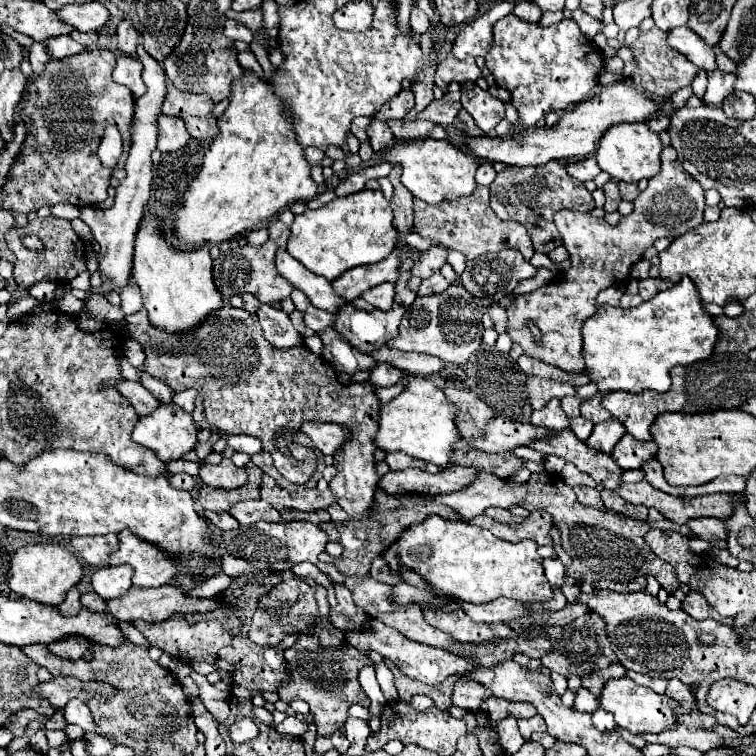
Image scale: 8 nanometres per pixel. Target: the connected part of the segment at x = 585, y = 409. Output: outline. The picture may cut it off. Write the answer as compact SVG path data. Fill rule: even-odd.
M600 393L584 399L582 405L580 405L582 417L584 417L584 419L590 419L592 423L600 423L600 421L610 419L610 413L600 405L600 401L602 401L602 395L600 395Z

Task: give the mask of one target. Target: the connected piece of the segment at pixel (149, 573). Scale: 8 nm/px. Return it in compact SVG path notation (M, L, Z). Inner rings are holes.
M124 529L120 535L120 549L112 555L110 565L132 565L134 577L132 583L138 587L162 587L172 581L176 575L174 555L158 549L158 545L140 539L130 529Z

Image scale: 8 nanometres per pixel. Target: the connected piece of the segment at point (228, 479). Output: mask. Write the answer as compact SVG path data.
M222 459L218 465L202 463L200 465L200 479L210 487L236 489L246 483L246 471L238 469L232 463L232 459Z

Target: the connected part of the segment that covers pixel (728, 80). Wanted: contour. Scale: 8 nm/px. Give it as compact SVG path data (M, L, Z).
M724 71L710 73L704 101L708 105L720 105L734 91L734 81L736 81L736 75L732 73L724 73Z

